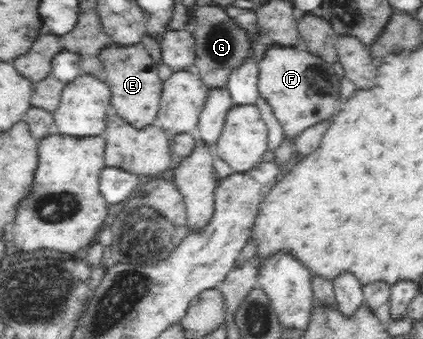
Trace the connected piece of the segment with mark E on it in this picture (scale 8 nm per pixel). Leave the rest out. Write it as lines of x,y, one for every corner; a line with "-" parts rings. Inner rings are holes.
113,44
104,48
100,60
105,67
102,75
112,91
112,111
118,113
135,129
142,130
157,123
157,113
163,89
162,77
159,77
158,65
143,45
118,46

